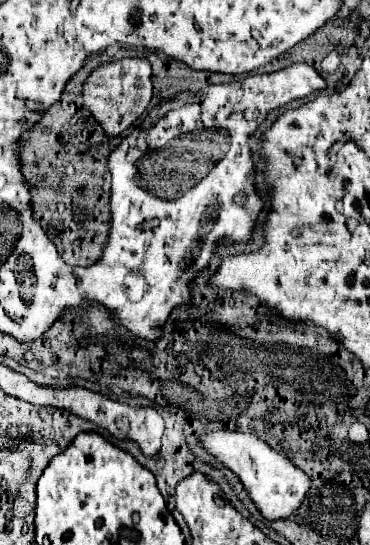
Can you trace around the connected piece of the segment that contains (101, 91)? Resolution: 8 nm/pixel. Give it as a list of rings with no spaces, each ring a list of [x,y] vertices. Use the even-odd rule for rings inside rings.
[[[122,58],[106,66],[96,68],[84,84],[84,106],[90,108],[92,116],[102,126],[106,138],[116,138],[146,112],[152,100],[150,62],[142,58]]]

